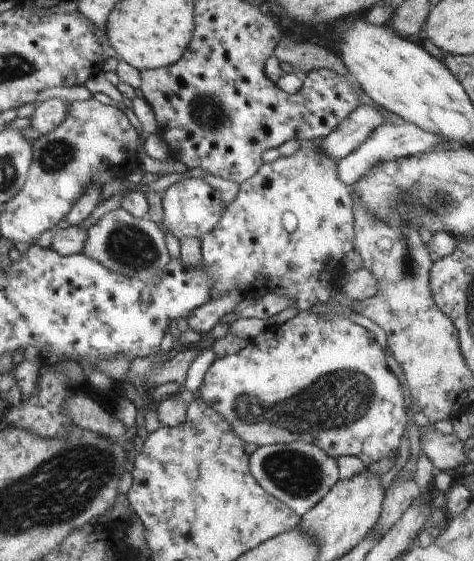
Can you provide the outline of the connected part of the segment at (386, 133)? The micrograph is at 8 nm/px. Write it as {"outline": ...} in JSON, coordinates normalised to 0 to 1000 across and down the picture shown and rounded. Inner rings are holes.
{"outline":[[[848,216],[844,221],[808,219],[800,223],[757,264],[751,264],[734,280],[711,287],[711,317],[732,333],[734,340],[764,314],[774,310],[787,299],[787,294],[810,291],[816,287],[835,287],[865,278],[880,278],[888,273],[899,275],[907,264],[916,264],[920,257],[937,253],[922,241],[899,237],[895,232],[882,230],[873,221]]]}

